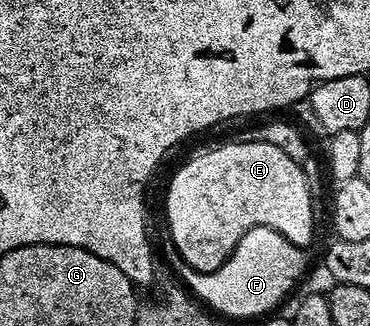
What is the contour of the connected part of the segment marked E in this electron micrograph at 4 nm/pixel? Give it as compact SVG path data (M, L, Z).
M228 141L224 147L215 147L212 151L203 151L200 155L195 155L184 167L179 167L175 171L175 176L171 179L171 184L167 187L167 227L171 230L170 242L174 244L181 258L195 271L213 272L226 262L235 247L241 241L243 235L249 233L257 226L267 226L269 229L276 230L277 233L284 235L293 245L304 249L310 248L311 238L315 235L315 215L311 212L311 187L307 184L307 175L303 172L304 168L298 163L294 163L281 149L276 149L273 145L264 143L237 143Z

